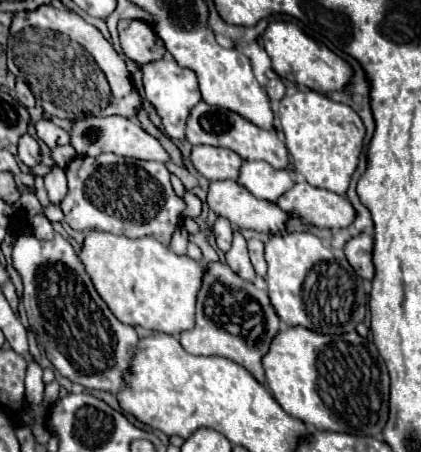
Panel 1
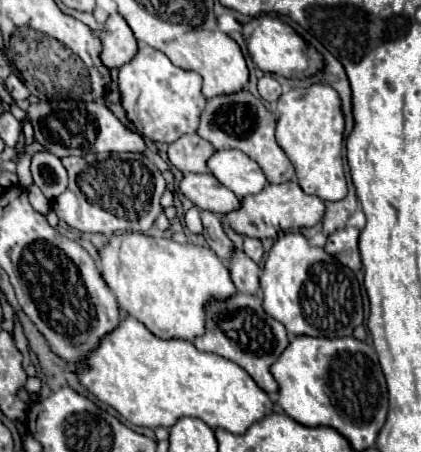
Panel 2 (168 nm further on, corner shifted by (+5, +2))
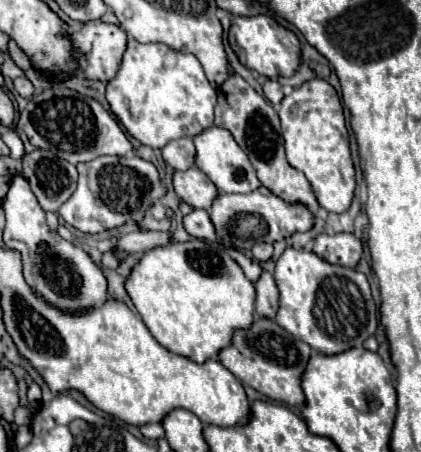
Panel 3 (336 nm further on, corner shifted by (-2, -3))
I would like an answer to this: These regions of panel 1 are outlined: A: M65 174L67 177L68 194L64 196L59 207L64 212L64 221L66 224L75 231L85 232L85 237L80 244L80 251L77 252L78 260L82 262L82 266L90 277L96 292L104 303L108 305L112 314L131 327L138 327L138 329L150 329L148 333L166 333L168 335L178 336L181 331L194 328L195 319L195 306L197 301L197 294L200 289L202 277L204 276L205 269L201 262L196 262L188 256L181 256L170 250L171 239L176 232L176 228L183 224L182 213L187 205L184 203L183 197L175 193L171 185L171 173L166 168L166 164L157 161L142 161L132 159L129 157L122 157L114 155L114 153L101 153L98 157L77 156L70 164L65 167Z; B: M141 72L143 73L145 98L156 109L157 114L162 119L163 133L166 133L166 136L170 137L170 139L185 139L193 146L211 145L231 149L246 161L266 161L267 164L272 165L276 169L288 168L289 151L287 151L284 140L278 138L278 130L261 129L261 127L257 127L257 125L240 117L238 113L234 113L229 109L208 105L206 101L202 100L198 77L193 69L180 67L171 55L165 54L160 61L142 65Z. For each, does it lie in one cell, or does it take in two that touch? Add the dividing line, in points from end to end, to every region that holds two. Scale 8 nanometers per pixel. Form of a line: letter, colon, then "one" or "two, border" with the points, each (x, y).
A: two, border (84, 231), (96, 228), (129, 238), (152, 236), (168, 247)
B: two, border (201, 100), (187, 114), (184, 127), (185, 138)

